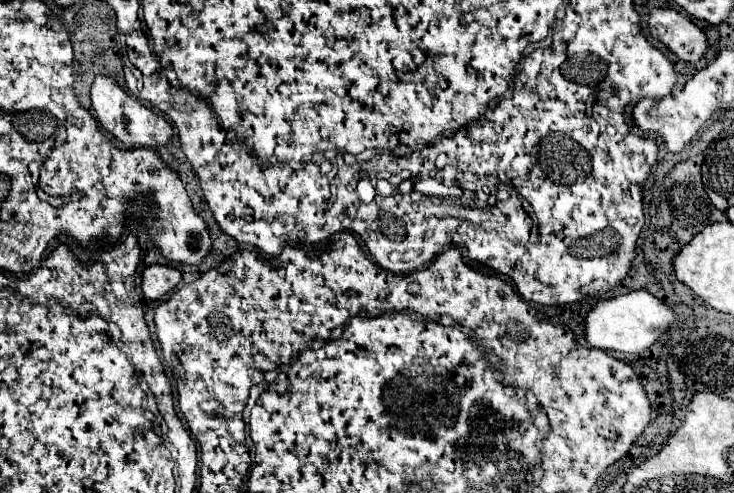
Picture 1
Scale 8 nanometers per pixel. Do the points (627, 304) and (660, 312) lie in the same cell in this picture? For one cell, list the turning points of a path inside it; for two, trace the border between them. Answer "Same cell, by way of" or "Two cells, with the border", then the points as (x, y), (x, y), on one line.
Same cell, by way of (644, 308)

